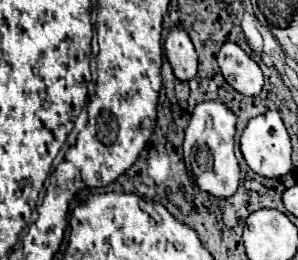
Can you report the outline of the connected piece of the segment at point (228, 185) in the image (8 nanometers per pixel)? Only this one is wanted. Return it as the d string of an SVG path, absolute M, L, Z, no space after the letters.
M218 100L200 102L190 118L184 138L184 162L194 174L196 184L216 198L228 198L236 192L240 184L238 160L234 156L234 134L236 134L236 114Z

